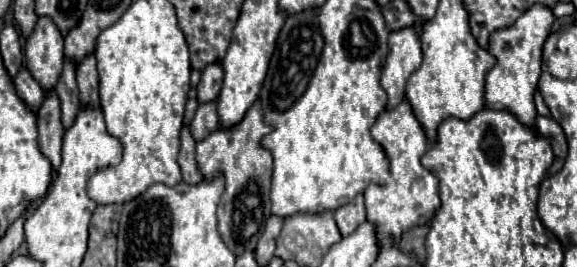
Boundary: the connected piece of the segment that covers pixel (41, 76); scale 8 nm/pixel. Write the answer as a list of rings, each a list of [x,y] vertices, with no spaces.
[[[40,17],[34,27],[34,33],[26,39],[24,65],[26,69],[30,69],[30,75],[40,83],[44,91],[52,91],[54,85],[58,83],[58,73],[62,73],[62,65],[64,65],[64,39],[50,17]]]

